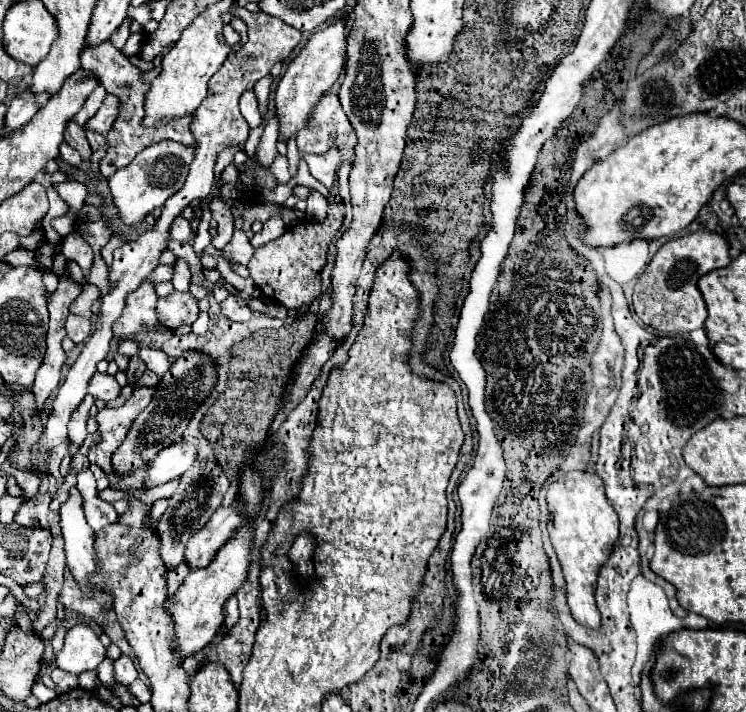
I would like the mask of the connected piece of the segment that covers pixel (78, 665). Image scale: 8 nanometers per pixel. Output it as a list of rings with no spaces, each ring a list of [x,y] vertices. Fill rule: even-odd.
[[[78,624],[72,626],[66,634],[64,648],[56,656],[58,668],[80,674],[84,670],[96,670],[98,664],[106,658],[106,648],[90,626]]]

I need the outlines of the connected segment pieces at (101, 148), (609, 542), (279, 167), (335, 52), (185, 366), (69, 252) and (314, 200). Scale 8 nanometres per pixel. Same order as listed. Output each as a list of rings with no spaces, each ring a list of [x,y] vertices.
[[[86,132],[86,138],[88,138],[88,142],[90,142],[90,148],[92,148],[92,154],[90,154],[90,162],[94,162],[94,164],[98,164],[102,158],[104,158],[104,154],[106,154],[106,138],[102,136],[102,134],[98,134],[98,132]]]
[[[576,470],[564,474],[562,478],[550,484],[546,492],[546,502],[550,510],[550,542],[566,578],[566,598],[570,612],[580,624],[588,628],[600,628],[600,612],[594,602],[594,588],[596,576],[606,564],[618,540],[618,514],[608,504],[604,484],[592,472]]]
[[[279,154],[269,167],[269,170],[276,178],[278,184],[287,184],[291,179],[289,164],[286,156]]]
[[[338,18],[324,30],[314,32],[314,36],[302,46],[298,56],[290,60],[278,88],[276,88],[276,116],[280,120],[280,136],[288,140],[292,134],[298,134],[312,108],[320,102],[326,90],[338,80],[344,62],[346,62],[346,30],[348,30],[348,18]]]
[[[190,350],[190,352],[182,354],[162,376],[162,380],[156,386],[156,394],[154,394],[152,402],[140,412],[140,416],[136,416],[136,420],[132,422],[132,426],[128,430],[126,440],[114,452],[114,456],[112,456],[114,468],[116,470],[136,470],[136,468],[140,468],[140,464],[142,466],[148,464],[162,448],[166,448],[174,442],[180,442],[190,418],[198,410],[198,406],[210,396],[216,382],[218,382],[216,362],[210,356],[206,356],[200,350]]]
[[[70,233],[63,242],[61,253],[67,260],[74,260],[87,276],[93,263],[94,254],[89,244],[77,233]]]
[[[312,190],[306,202],[307,209],[305,216],[307,220],[313,220],[312,222],[317,222],[326,218],[328,201],[321,193]]]

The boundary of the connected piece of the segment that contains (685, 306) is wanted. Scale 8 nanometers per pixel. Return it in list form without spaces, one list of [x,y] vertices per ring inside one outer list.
[[[698,230],[694,234],[680,236],[676,240],[668,240],[650,260],[644,274],[638,278],[632,294],[632,306],[634,312],[640,316],[640,320],[658,330],[668,334],[684,334],[692,332],[696,328],[704,326],[704,320],[708,316],[706,304],[702,300],[702,294],[696,288],[696,280],[710,270],[724,268],[724,264],[730,262],[728,254],[728,242],[708,230]]]

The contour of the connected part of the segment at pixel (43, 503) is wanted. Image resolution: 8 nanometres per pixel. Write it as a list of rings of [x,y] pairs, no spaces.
[[[36,494],[32,500],[26,500],[18,508],[14,522],[22,526],[48,528],[48,504],[50,502],[52,502],[52,494]]]

